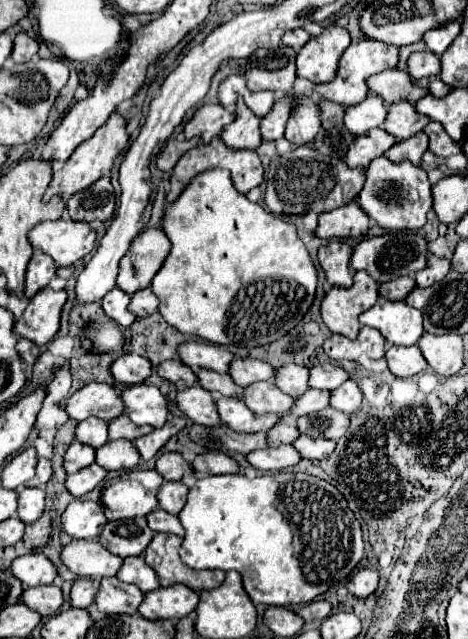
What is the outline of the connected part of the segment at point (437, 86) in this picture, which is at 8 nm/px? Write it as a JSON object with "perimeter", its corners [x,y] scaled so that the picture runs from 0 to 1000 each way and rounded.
{"perimeter":[[[921,119],[921,125],[917,125],[917,147],[921,150],[929,150],[929,153],[947,153],[955,144],[964,141],[964,135],[955,135],[955,131],[947,131],[942,125],[938,125],[938,119]]]}

